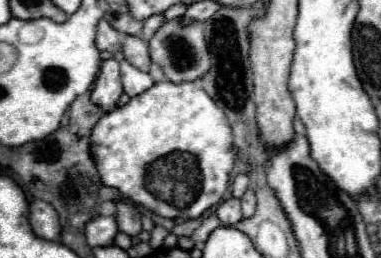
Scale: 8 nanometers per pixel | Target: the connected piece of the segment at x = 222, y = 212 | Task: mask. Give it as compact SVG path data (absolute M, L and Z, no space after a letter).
M228 199L228 201L222 201L218 205L218 219L224 223L224 225L234 225L238 221L242 221L242 211L240 211L240 201L238 199Z

